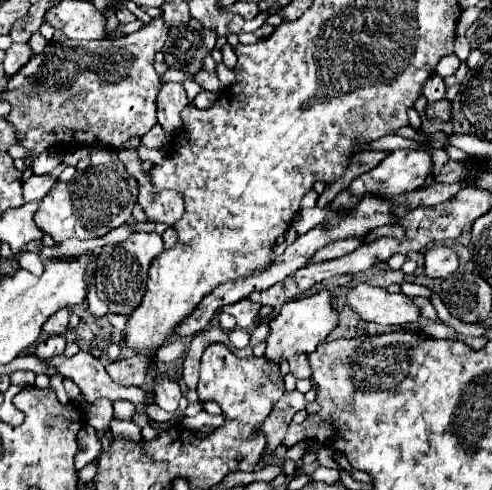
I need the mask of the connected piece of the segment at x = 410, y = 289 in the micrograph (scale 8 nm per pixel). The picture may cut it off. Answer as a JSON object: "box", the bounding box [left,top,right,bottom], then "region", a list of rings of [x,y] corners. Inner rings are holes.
{"box":[400,282,432,299],"region":[[[404,282],[404,284],[400,284],[400,292],[404,292],[406,296],[421,296],[428,299],[432,293],[426,286],[420,286],[420,284],[414,284],[414,282]]]}

